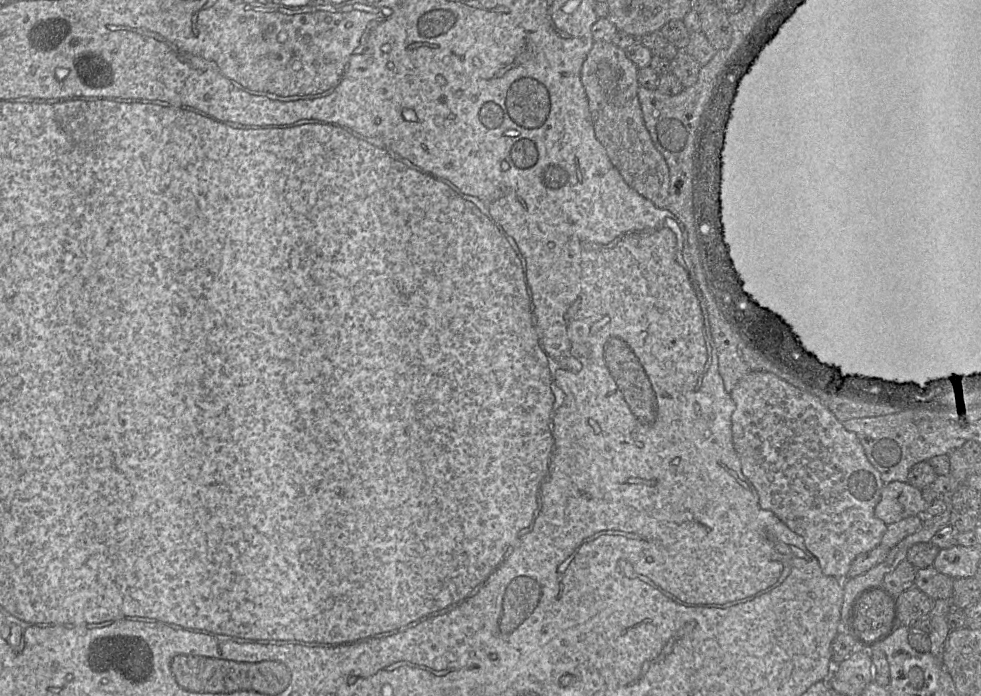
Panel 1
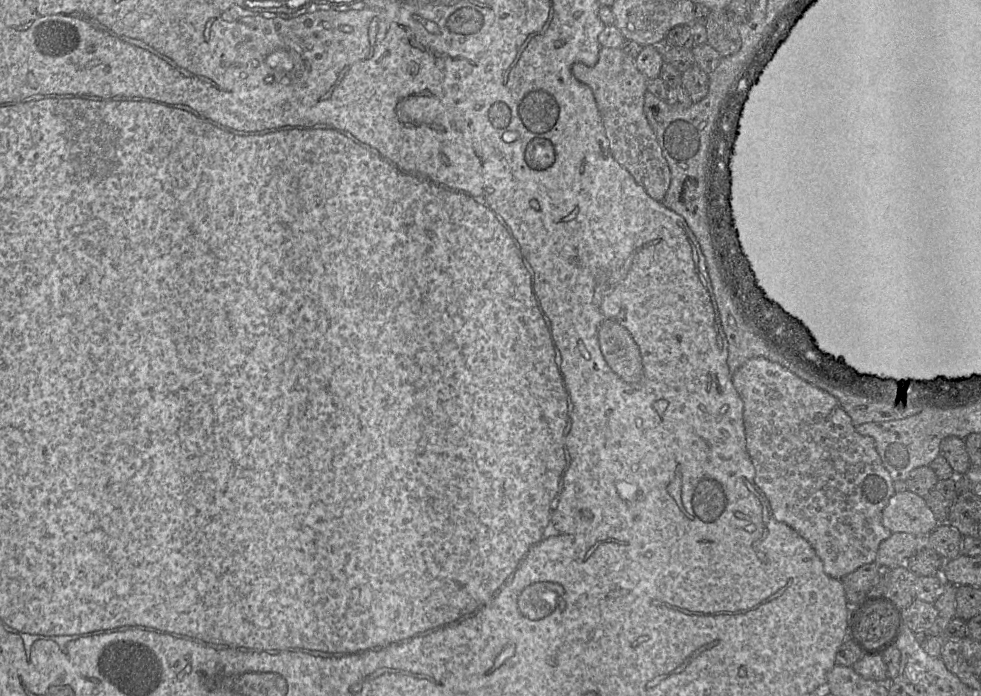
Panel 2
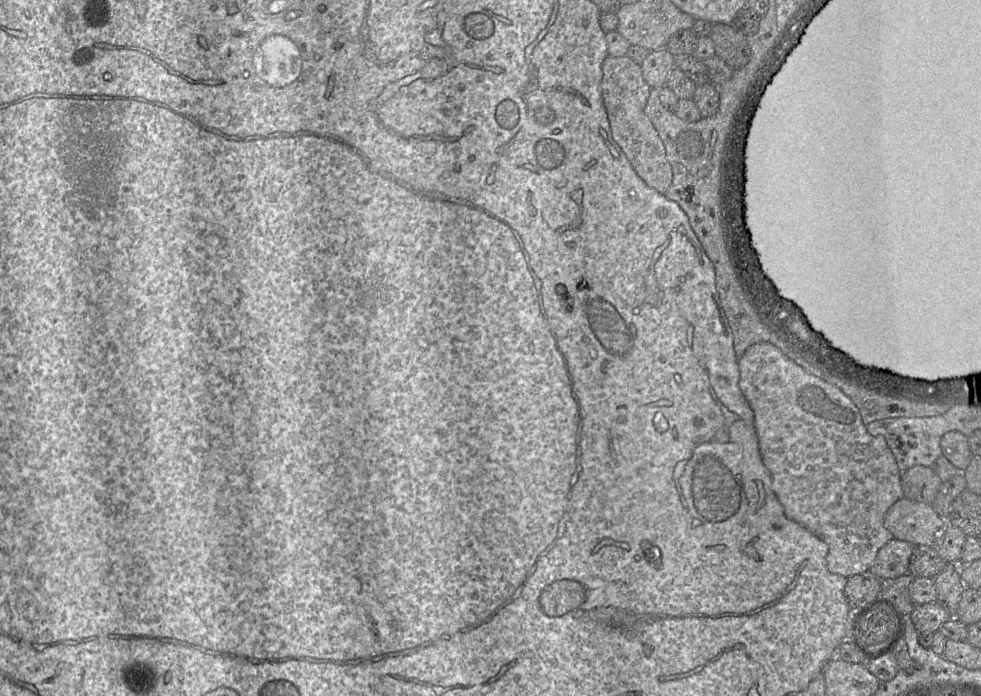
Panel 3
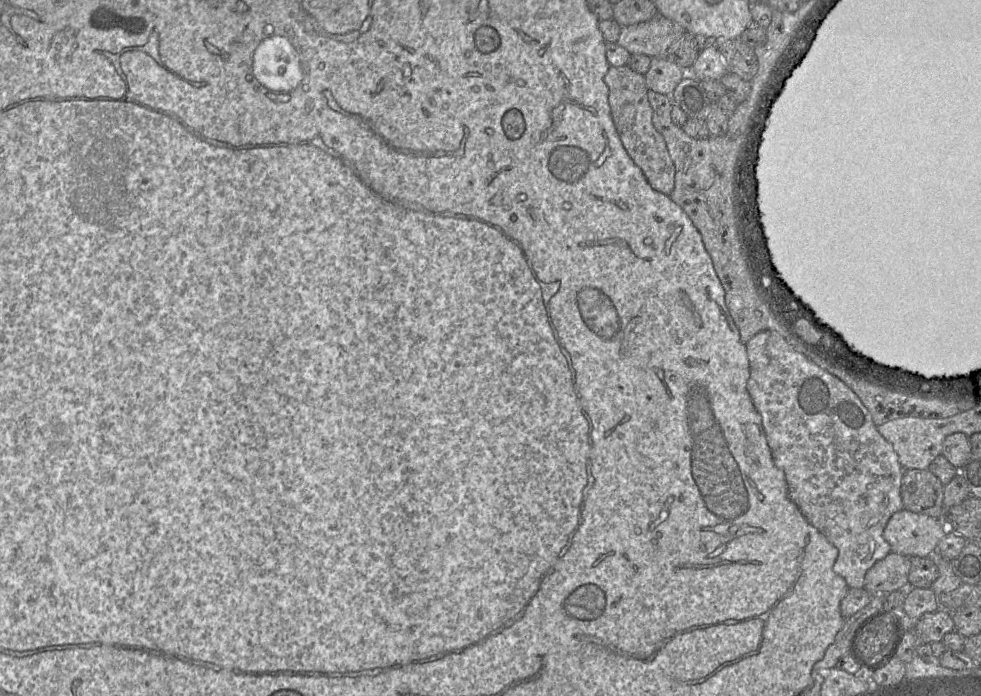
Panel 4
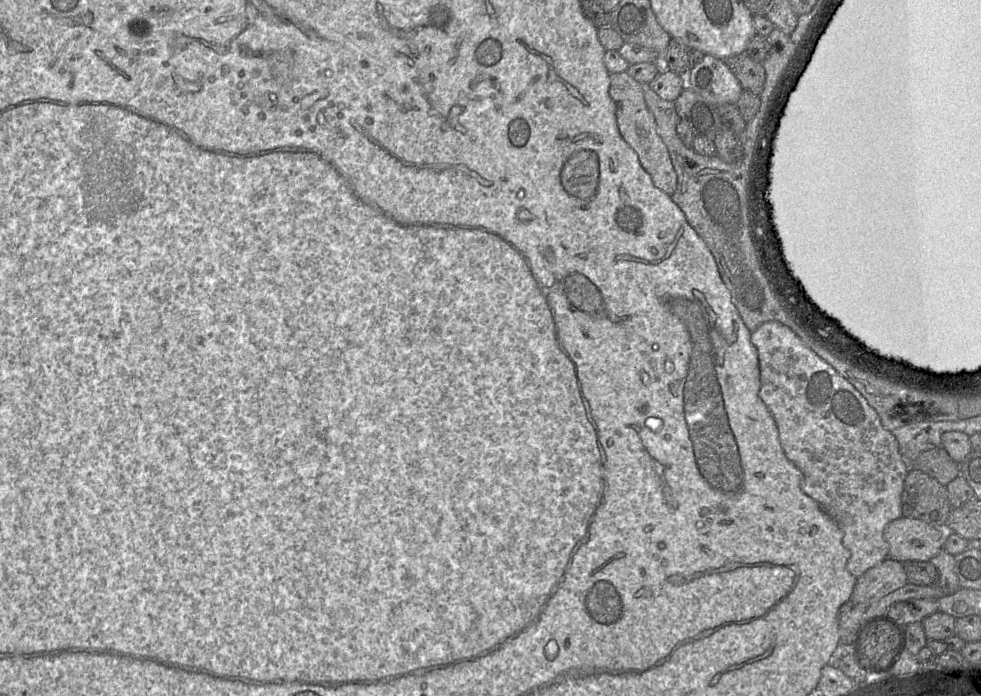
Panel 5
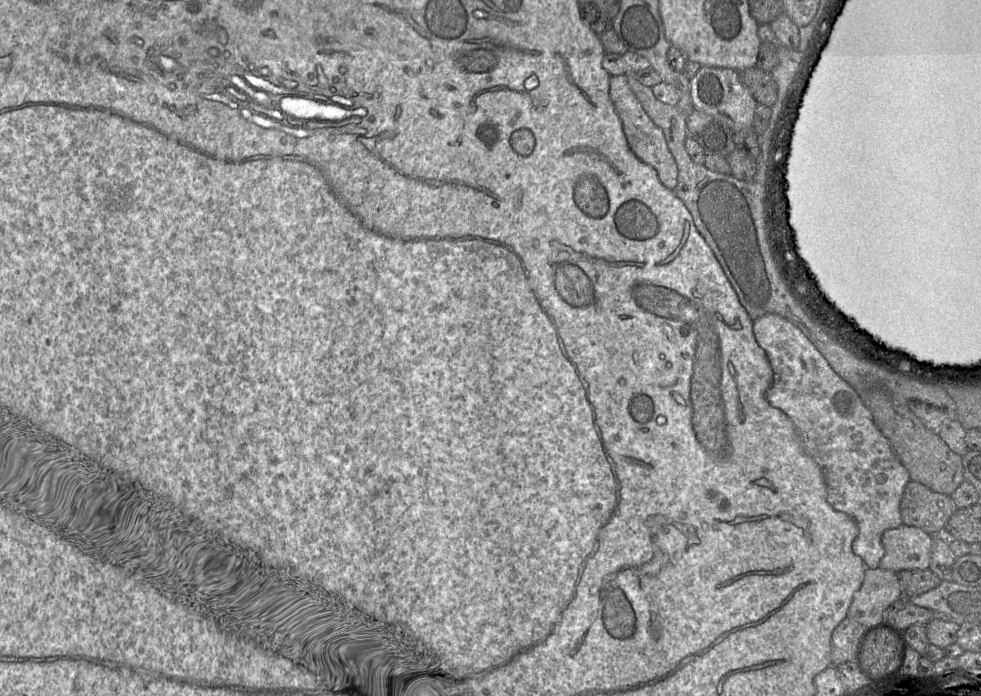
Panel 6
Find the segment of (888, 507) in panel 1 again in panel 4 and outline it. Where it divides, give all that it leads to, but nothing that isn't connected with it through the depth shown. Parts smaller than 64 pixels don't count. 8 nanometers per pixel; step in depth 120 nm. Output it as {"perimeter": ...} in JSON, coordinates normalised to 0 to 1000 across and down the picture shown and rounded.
{"perimeter":[[[919,731],[907,743],[900,769],[908,784],[908,793],[925,800],[948,800],[955,793],[956,782],[966,764],[971,763],[966,763],[959,746]]]}

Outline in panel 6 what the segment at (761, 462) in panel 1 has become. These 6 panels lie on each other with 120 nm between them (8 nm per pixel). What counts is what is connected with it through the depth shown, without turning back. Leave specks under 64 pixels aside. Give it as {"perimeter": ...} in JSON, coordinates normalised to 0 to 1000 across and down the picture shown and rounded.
{"perimeter":[[[781,451],[768,461],[768,478],[788,533],[788,546],[781,563],[781,575],[806,603],[815,626],[819,647],[838,674],[843,721],[851,733],[863,739],[872,749],[875,767],[869,780],[870,795],[879,803],[883,818],[896,816],[901,799],[899,767],[920,753],[917,723],[922,703],[928,691],[925,674],[891,609],[888,592],[875,565],[849,533],[843,517],[812,470],[794,453]]]}

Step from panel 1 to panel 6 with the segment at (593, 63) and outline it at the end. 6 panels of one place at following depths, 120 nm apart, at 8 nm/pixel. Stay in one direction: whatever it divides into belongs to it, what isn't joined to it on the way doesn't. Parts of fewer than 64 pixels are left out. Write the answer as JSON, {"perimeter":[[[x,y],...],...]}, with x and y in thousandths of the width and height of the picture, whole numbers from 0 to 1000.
{"perimeter":[[[638,108],[623,109],[621,122],[622,141],[633,172],[640,210],[650,228],[668,243],[672,259],[679,270],[687,274],[690,266],[690,236],[681,214],[675,187],[654,155],[653,148],[642,128]]]}

